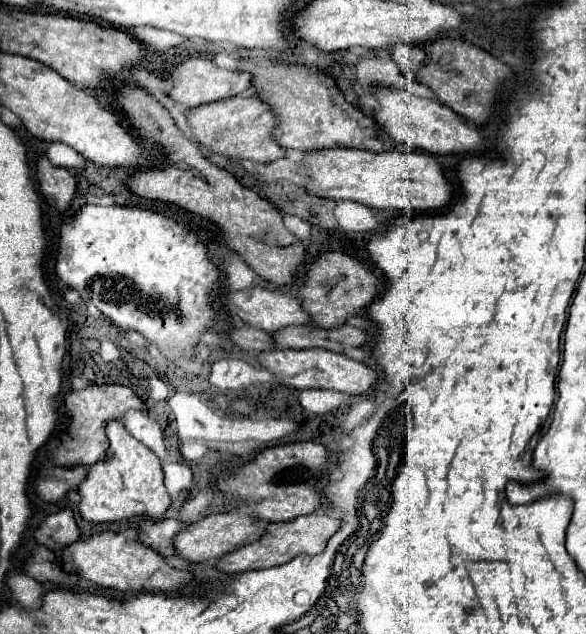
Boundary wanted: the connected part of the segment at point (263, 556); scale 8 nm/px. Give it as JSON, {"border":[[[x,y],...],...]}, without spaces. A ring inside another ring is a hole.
{"border":[[[310,513],[310,515],[302,515],[302,517],[298,517],[294,521],[286,521],[286,523],[282,523],[282,521],[268,523],[264,529],[266,529],[266,533],[258,541],[220,557],[214,567],[218,571],[226,571],[226,573],[242,573],[242,571],[250,571],[250,569],[264,569],[264,567],[276,567],[276,565],[288,563],[300,553],[318,555],[324,551],[330,535],[334,535],[340,529],[340,521],[334,519],[330,513]]]}

